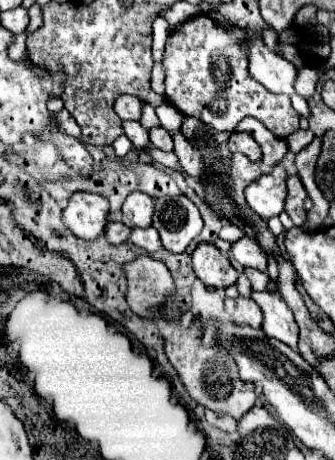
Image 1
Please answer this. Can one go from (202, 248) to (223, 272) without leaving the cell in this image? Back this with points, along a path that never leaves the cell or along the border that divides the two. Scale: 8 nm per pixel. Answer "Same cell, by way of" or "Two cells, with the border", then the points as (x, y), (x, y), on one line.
Same cell, by way of (219, 274)

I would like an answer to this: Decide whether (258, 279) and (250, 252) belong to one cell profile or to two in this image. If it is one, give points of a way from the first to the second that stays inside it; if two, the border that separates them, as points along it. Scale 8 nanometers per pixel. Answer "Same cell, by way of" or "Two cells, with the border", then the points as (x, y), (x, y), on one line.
Two cells, with the border (245, 268), (253, 268), (258, 269), (259, 271), (267, 272)

